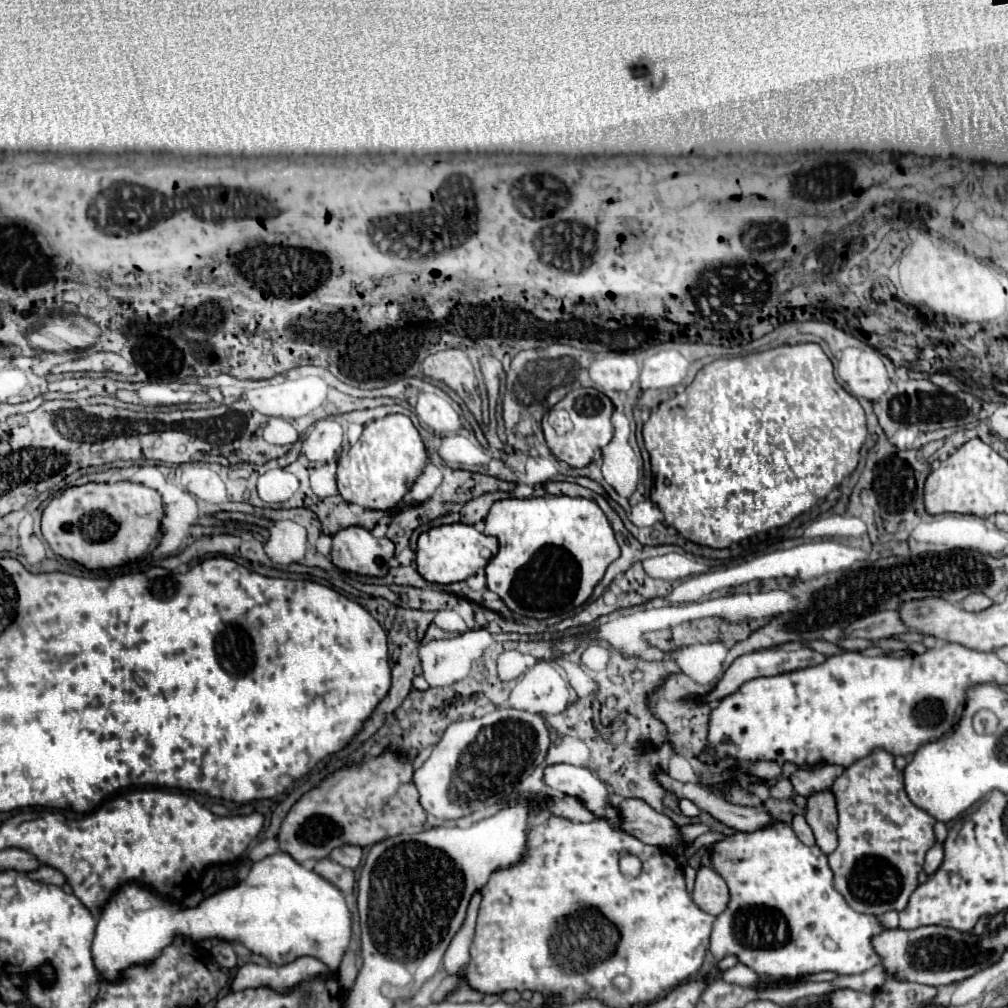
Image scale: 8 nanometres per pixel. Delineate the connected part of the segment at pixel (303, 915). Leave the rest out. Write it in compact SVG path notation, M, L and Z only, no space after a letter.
M276 852L272 856L266 856L260 862L254 862L250 868L250 874L230 886L222 888L216 894L204 898L196 906L188 908L178 902L168 900L166 896L140 886L140 884L124 884L112 894L112 898L102 906L94 944L92 944L92 958L94 966L100 974L100 980L106 982L118 982L122 972L130 966L140 964L152 964L160 952L174 942L176 936L186 936L192 940L228 940L228 942L240 942L254 954L264 956L268 962L276 966L284 966L288 962L294 962L302 956L314 956L320 958L324 964L328 964L330 970L338 970L344 950L350 946L352 926L350 926L350 910L346 906L346 900L342 892L332 886L328 880L320 878L316 872L302 868L298 862L294 862L288 854Z

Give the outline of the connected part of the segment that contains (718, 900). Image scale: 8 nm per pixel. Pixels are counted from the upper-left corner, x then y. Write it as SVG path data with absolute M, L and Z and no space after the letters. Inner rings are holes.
M710 866L700 868L696 874L692 900L700 906L700 910L712 916L718 916L720 912L724 912L728 904L728 886L724 878Z

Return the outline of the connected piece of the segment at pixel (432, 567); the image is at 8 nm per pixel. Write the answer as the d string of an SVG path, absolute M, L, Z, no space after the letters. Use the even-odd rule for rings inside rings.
M450 524L450 526L432 528L428 532L422 532L418 538L418 550L416 550L418 572L428 582L438 582L438 584L466 580L468 576L476 574L480 568L488 564L488 558L484 558L482 548L492 548L492 556L494 556L498 552L498 540L494 536L486 536L478 532L474 526L468 524Z

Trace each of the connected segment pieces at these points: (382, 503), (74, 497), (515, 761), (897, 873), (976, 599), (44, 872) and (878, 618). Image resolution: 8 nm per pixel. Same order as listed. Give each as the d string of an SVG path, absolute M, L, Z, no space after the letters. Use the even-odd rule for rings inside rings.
M388 414L366 424L360 440L338 460L338 490L350 504L370 510L390 510L410 490L426 466L424 442L404 414Z
M88 482L66 488L60 496L50 500L42 512L42 534L58 556L74 560L90 570L106 570L140 560L154 548L162 538L162 516L162 496L148 486L136 482ZM84 530L112 530L112 536L104 542L92 542L84 538Z
M516 708L494 710L482 718L460 720L446 728L430 758L414 772L412 782L426 814L440 820L458 820L512 794L524 774L544 762L550 730L540 714Z
M874 750L870 756L854 762L830 786L838 810L838 848L828 856L830 870L834 872L834 890L844 896L848 906L862 914L880 916L888 910L904 910L910 894L918 886L918 874L924 864L926 852L934 846L934 818L916 808L906 790L904 776L894 766L894 756L884 750Z
M968 594L962 600L962 608L964 610L984 610L988 606L992 606L992 600L986 594Z
M42 866L40 870L30 872L30 878L46 882L46 884L54 884L54 886L64 886L66 884L64 874L60 870L56 870L56 868L52 868L52 866Z
M886 610L886 612L876 612L868 614L864 618L854 620L844 628L846 638L866 638L866 640L880 640L880 638L890 638L894 634L908 632L904 622L900 620L896 610Z

